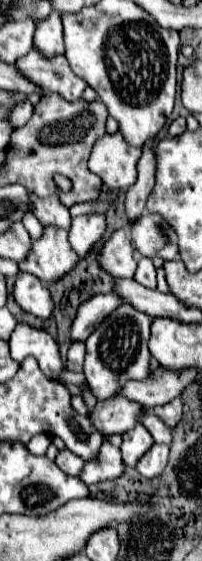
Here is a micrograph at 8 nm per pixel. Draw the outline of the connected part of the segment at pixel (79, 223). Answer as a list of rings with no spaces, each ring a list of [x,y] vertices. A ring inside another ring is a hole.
[[[82,214],[78,218],[72,218],[68,238],[80,258],[84,258],[88,250],[102,238],[104,228],[104,214]]]

